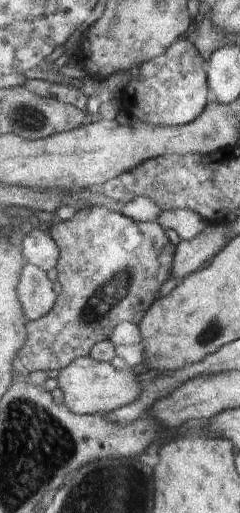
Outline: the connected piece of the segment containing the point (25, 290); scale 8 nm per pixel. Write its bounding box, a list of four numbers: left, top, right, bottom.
[19,264,57,321]

